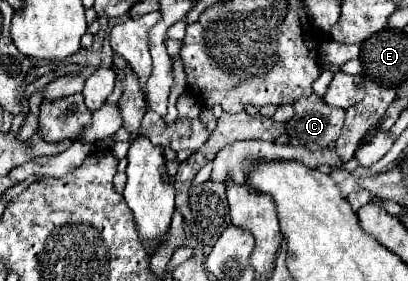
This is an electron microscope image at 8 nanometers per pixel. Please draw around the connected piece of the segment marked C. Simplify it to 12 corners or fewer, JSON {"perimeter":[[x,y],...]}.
{"perimeter":[[314,92],[294,102],[290,144],[326,148],[344,126],[344,110]]}

